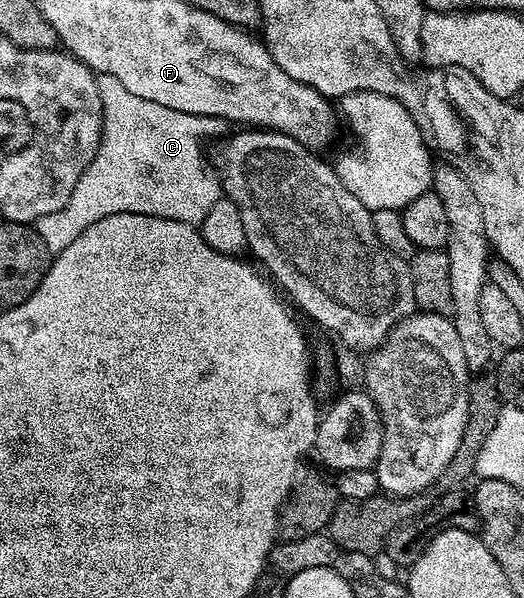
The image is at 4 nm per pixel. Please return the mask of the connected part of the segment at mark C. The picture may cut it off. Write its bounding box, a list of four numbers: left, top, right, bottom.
[37,74,227,252]

